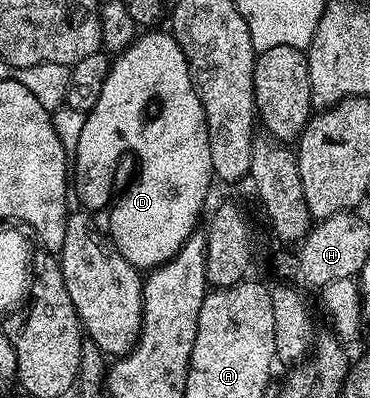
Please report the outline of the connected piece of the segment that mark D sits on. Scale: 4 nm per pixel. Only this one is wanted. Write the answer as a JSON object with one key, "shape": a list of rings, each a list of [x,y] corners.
{"shape":[[[152,30],[141,35],[129,48],[119,53],[111,61],[111,68],[102,88],[101,97],[98,98],[98,104],[94,106],[92,112],[83,117],[74,153],[75,195],[76,192],[80,195],[81,202],[85,204],[81,205],[85,209],[91,210],[93,213],[105,212],[108,215],[108,224],[106,223],[107,235],[122,254],[122,258],[126,258],[126,262],[130,262],[134,267],[141,270],[158,268],[178,254],[180,247],[192,237],[193,232],[197,231],[199,224],[196,223],[200,220],[200,211],[204,208],[204,199],[208,196],[208,187],[214,184],[206,114],[204,113],[200,96],[196,92],[196,85],[192,79],[192,70],[186,62],[186,54],[182,54],[182,50],[174,37],[167,31],[160,31]]]}

